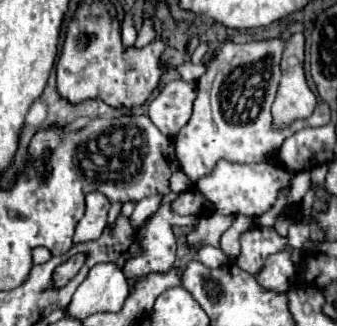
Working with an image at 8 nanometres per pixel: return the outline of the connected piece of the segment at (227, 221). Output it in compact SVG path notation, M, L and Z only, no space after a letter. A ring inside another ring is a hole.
M211 211L209 215L203 215L199 223L195 225L197 231L191 231L185 241L191 249L201 249L203 245L219 247L219 239L225 233L225 229L233 223L233 217L225 217L221 213Z

